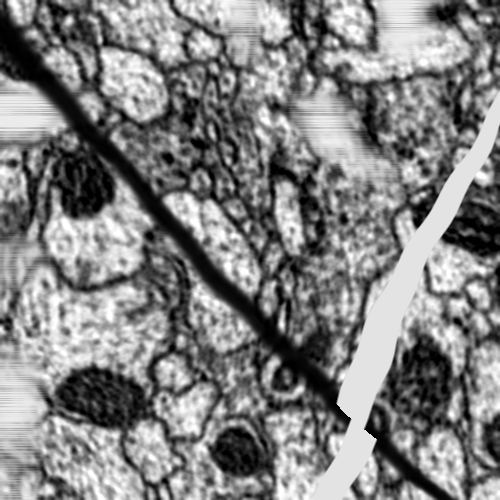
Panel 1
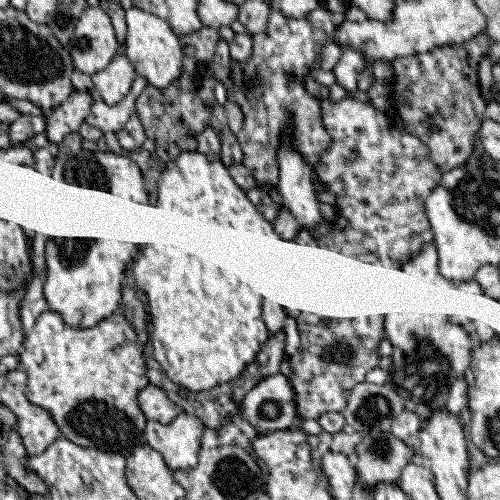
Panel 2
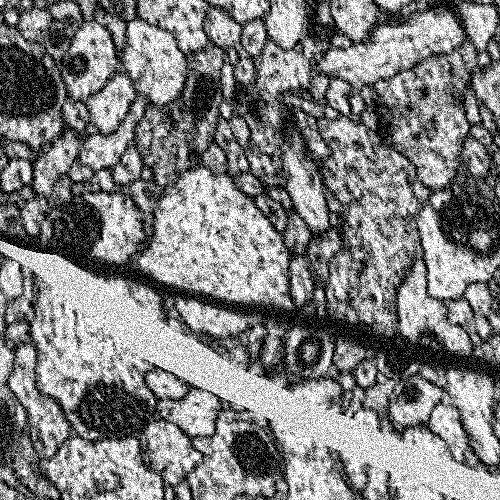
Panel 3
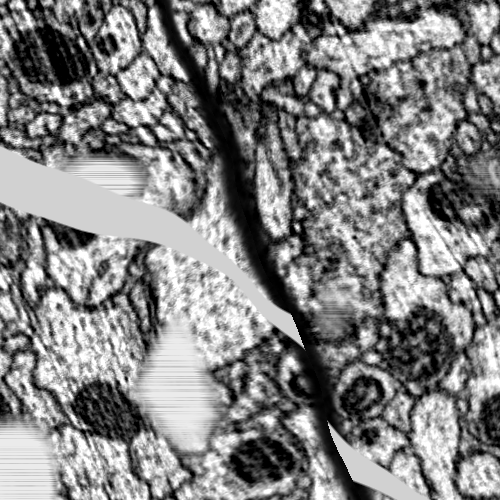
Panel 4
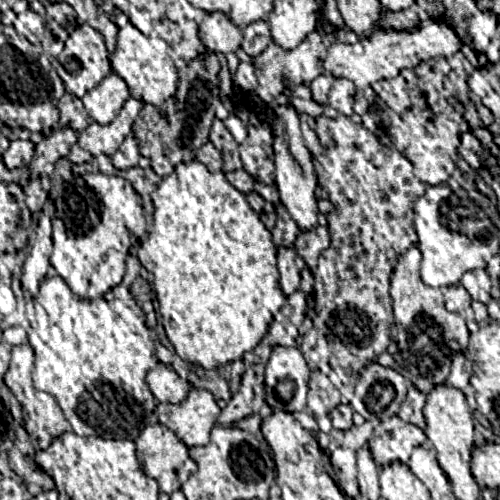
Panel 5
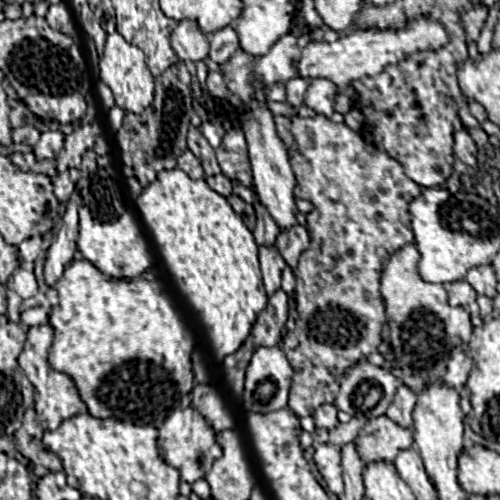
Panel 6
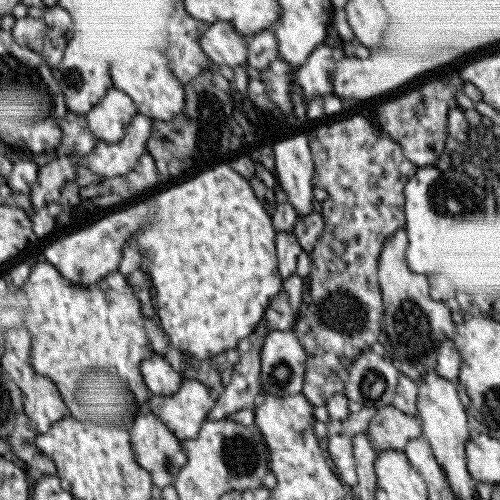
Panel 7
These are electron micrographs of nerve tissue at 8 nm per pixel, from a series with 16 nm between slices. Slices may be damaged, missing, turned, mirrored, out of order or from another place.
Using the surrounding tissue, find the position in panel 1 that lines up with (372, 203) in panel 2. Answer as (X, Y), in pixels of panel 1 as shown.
(349, 221)

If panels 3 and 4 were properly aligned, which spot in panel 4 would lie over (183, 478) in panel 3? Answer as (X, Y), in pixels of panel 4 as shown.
(170, 495)

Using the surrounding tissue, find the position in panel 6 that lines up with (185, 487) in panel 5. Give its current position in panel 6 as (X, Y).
(209, 476)

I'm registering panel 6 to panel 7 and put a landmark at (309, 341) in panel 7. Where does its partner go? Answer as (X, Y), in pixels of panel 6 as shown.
(296, 356)

